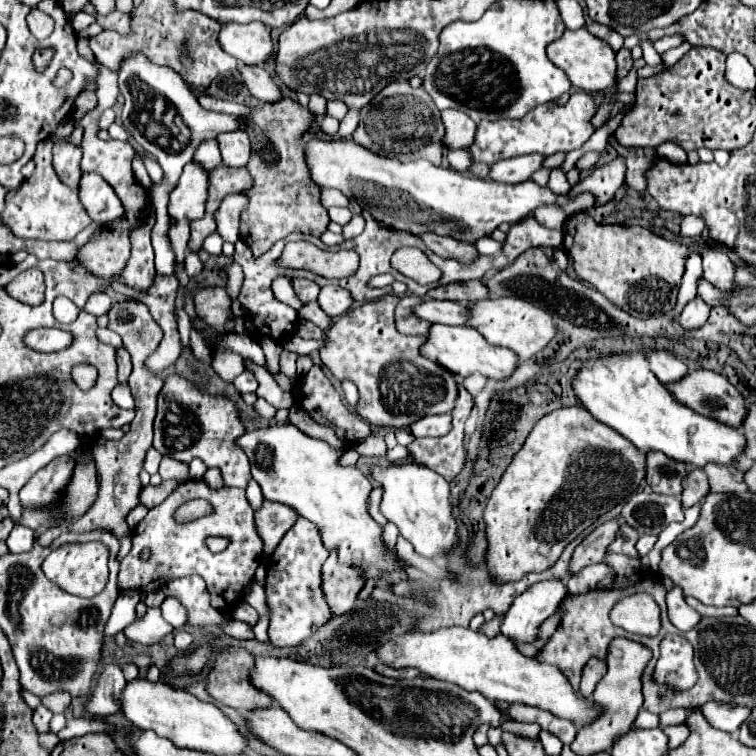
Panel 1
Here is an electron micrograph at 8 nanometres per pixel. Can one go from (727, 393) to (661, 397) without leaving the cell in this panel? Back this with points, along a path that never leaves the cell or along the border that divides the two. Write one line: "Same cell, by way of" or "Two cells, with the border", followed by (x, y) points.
Two cells, with the border (670, 389), (683, 404), (694, 409), (695, 412), (702, 413), (703, 416), (716, 417), (717, 420), (723, 421), (723, 424), (742, 429)

